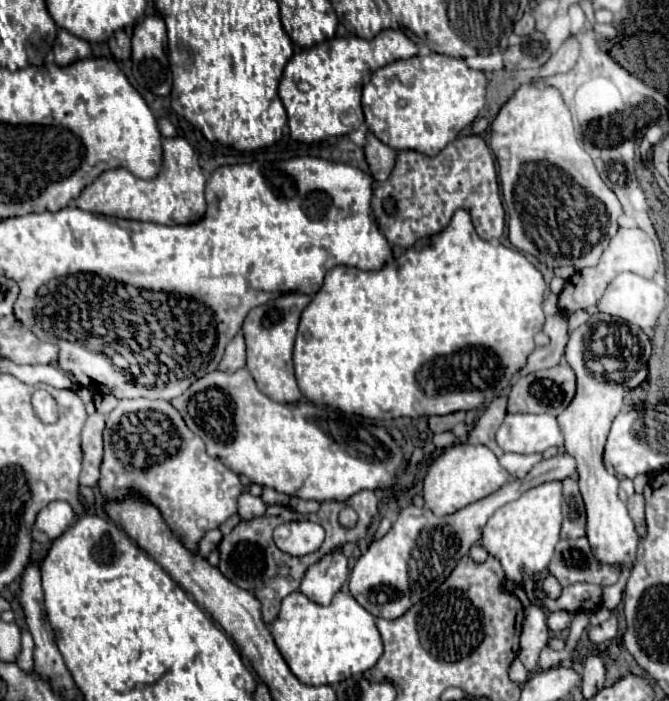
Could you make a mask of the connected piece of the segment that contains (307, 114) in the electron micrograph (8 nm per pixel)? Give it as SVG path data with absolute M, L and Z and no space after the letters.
M386 29L372 41L360 37L330 39L312 49L304 49L294 55L284 67L284 75L278 85L280 101L288 113L288 127L292 141L320 143L332 137L342 137L358 129L364 123L360 93L370 81L370 75L398 59L408 59L418 53L418 47L402 33Z

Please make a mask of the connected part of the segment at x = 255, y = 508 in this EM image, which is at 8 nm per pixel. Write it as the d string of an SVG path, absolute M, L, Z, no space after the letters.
M244 491L238 499L238 515L240 519L254 519L262 517L266 513L266 503L260 497L252 497L248 491Z

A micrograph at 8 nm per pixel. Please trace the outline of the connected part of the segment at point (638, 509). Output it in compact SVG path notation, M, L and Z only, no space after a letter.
M634 493L628 501L628 513L636 525L636 533L640 535L640 539L646 537L646 521L644 521L644 497L640 493Z

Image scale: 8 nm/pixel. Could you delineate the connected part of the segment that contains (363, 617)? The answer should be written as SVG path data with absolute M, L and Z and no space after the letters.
M300 591L290 593L284 597L270 631L284 661L306 685L332 685L344 681L374 667L382 655L382 639L376 619L344 591L338 591L330 605L318 605Z

